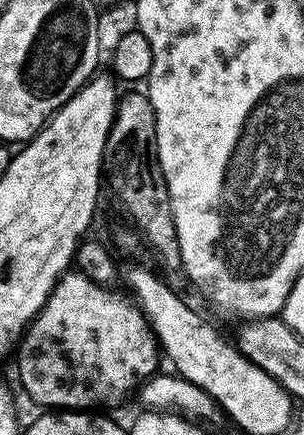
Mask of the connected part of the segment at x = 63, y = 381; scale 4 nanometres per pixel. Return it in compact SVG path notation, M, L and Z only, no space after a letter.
M68 269L58 281L55 288L49 293L45 305L40 309L35 320L27 326L23 333L23 338L17 344L17 356L19 355L19 383L23 386L23 391L35 403L40 403L43 409L107 409L103 407L115 407L127 394L142 387L146 379L151 378L160 370L161 348L155 341L155 334L151 331L151 326L147 324L147 318L143 315L142 308L135 302L134 298L128 297L122 290L110 291L107 287L102 287L99 283L94 283L90 274L78 269Z

